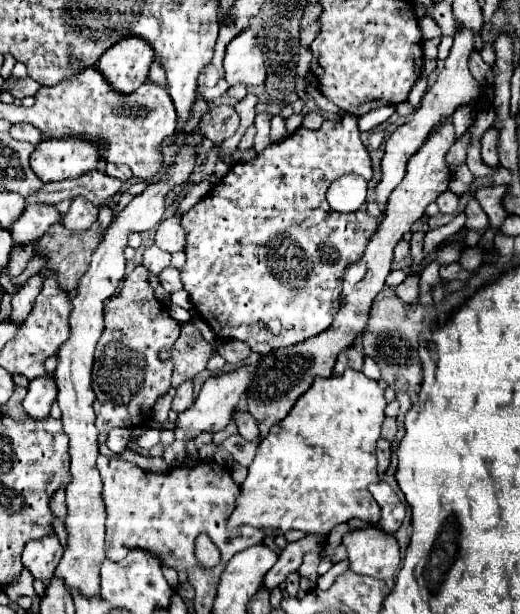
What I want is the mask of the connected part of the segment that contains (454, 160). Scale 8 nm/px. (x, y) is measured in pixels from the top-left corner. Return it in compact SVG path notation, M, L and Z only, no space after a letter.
M466 132L464 138L462 138L462 140L456 140L454 146L450 148L450 154L446 156L446 162L448 162L448 166L450 166L452 172L454 172L460 164L466 162L466 148L468 148L468 142L470 142L470 134Z

